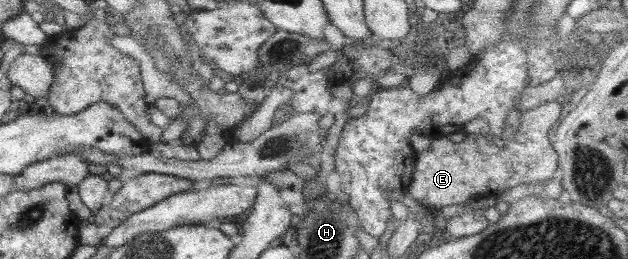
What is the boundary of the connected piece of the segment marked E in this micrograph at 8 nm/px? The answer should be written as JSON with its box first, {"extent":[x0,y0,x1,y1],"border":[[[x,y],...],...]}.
{"extent":[405,101,566,212],"border":[[[556,101],[534,106],[528,112],[520,113],[520,124],[516,132],[506,131],[498,138],[486,134],[467,134],[458,144],[453,144],[446,137],[430,138],[429,149],[416,153],[414,174],[405,188],[406,195],[420,206],[438,212],[443,206],[466,203],[475,197],[496,196],[504,189],[520,184],[536,184],[551,180],[556,176],[557,154],[548,141],[548,134],[555,128],[560,112],[565,109],[566,105],[557,104]]]}

